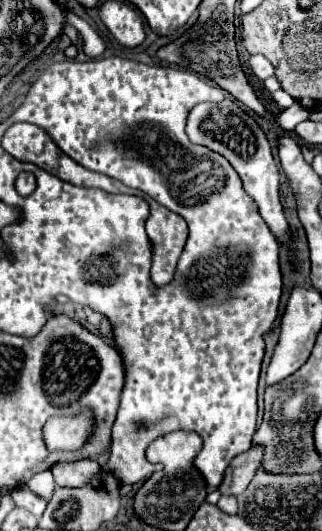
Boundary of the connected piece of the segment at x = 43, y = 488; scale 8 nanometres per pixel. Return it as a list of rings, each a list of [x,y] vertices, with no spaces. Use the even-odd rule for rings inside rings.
[[[51,471],[35,473],[35,475],[31,477],[31,481],[27,481],[27,485],[29,485],[31,491],[39,493],[39,497],[43,497],[43,499],[47,499],[47,501],[51,499],[51,493],[53,493],[53,489],[55,489],[55,481],[53,481]]]

